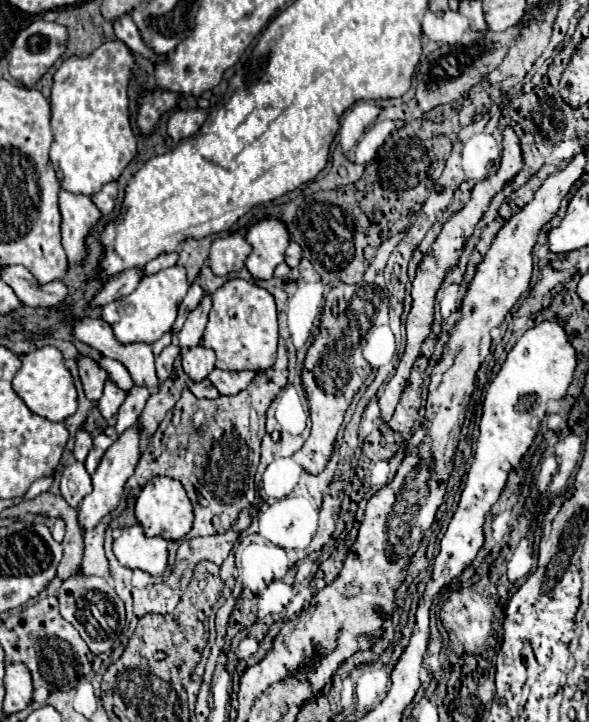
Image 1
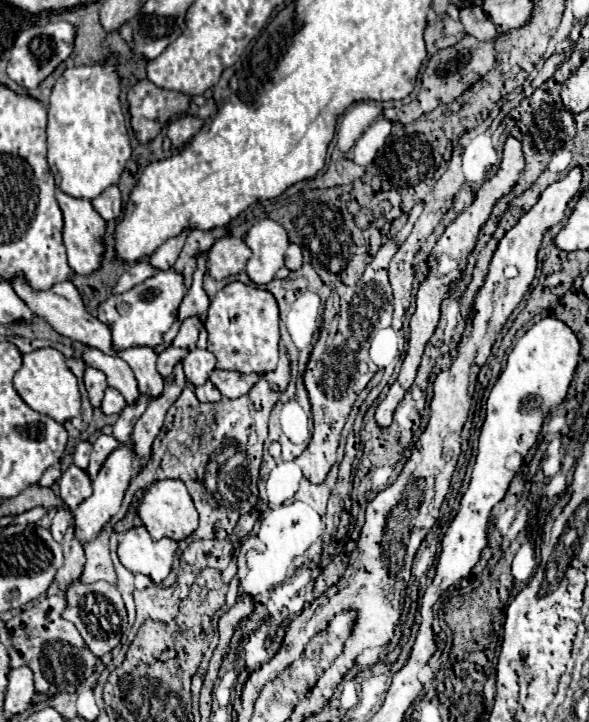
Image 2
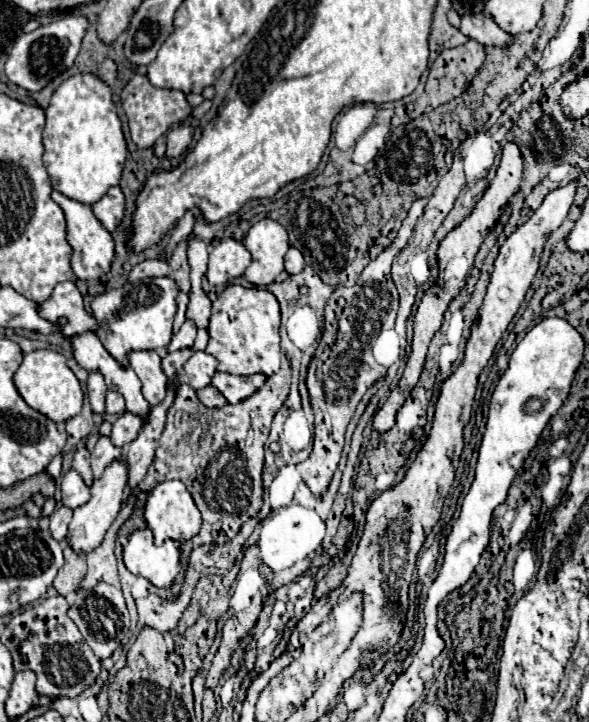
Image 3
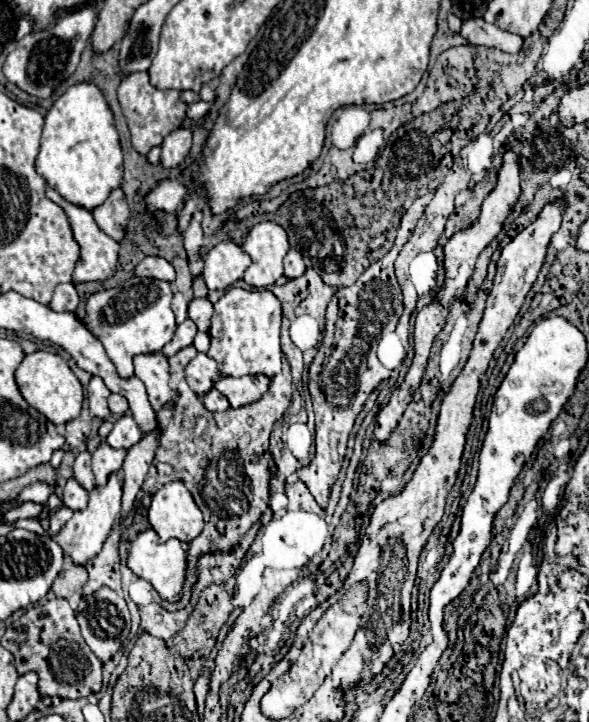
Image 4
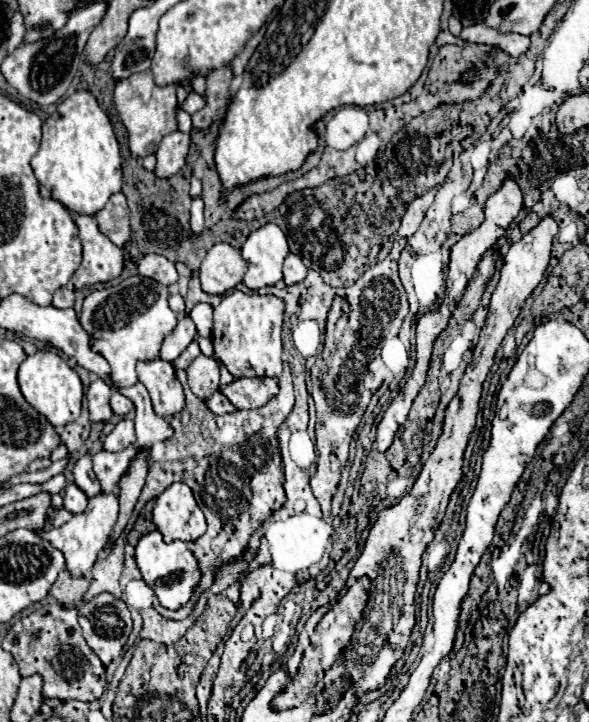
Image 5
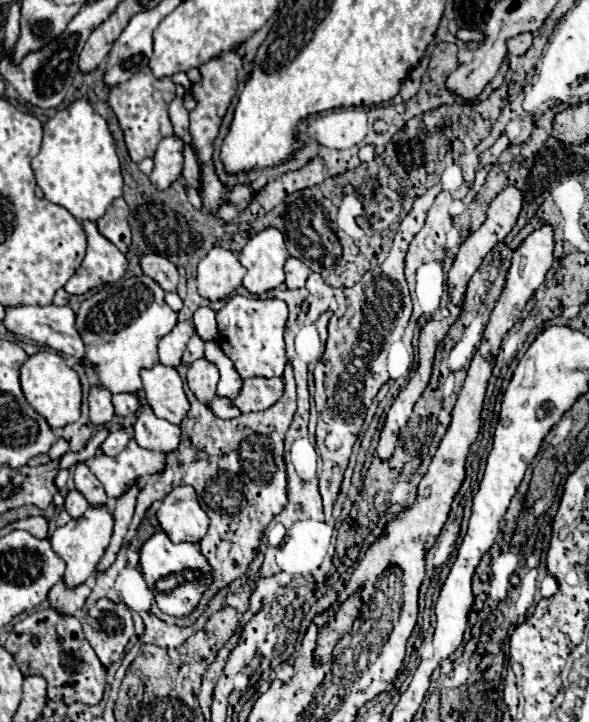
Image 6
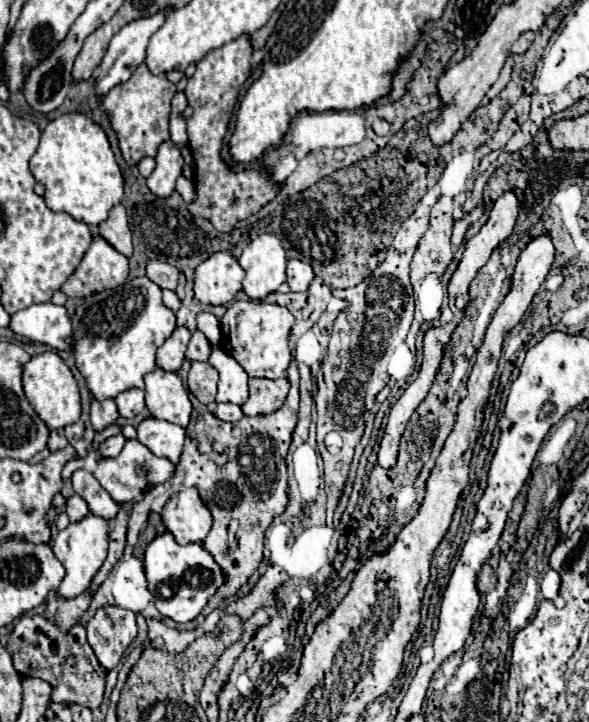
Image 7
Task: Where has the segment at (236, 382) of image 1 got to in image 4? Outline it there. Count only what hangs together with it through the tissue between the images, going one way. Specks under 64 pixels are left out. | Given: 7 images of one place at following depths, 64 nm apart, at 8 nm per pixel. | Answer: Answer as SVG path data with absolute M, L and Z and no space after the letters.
M220 376L220 380L216 382L216 390L220 390L228 398L232 408L238 408L256 402L268 390L268 384L268 376Z

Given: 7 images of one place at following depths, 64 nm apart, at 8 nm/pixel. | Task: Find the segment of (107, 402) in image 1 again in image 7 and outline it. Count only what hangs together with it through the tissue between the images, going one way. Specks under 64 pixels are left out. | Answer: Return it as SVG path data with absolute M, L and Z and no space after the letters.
M126 390L120 396L114 398L116 406L118 406L118 414L122 418L134 418L146 404L144 404L144 390Z

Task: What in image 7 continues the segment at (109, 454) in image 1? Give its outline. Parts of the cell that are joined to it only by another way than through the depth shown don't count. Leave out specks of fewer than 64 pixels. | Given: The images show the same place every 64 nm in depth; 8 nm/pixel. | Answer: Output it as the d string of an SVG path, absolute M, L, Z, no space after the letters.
M88 514L82 520L68 524L68 528L64 528L64 530L60 530L56 534L56 538L50 542L50 546L52 546L54 554L56 554L56 558L66 568L66 576L64 576L60 588L56 590L58 596L74 598L74 596L82 594L90 586L94 574L98 572L98 568L106 560L108 536L110 536L110 522L104 520L102 516L96 516L96 514Z

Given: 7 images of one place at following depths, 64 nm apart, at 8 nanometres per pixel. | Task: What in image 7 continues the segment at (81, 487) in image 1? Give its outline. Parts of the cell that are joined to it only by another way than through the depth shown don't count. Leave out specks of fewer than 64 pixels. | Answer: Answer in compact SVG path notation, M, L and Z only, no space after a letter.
M72 494L72 496L68 498L68 502L66 502L66 514L68 514L70 522L82 520L88 512L90 512L90 510L88 510L88 504L86 504L84 498L80 498L80 496L76 496L76 494Z

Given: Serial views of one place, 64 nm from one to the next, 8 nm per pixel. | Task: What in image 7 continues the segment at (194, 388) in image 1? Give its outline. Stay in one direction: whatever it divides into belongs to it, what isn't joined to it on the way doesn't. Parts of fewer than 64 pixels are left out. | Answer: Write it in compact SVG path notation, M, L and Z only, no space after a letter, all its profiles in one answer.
M220 402L220 404L216 404L216 412L214 412L220 420L226 420L226 422L236 422L236 420L240 420L244 414L242 414L242 410L240 410L240 406L236 406L236 404L230 404L230 402Z

